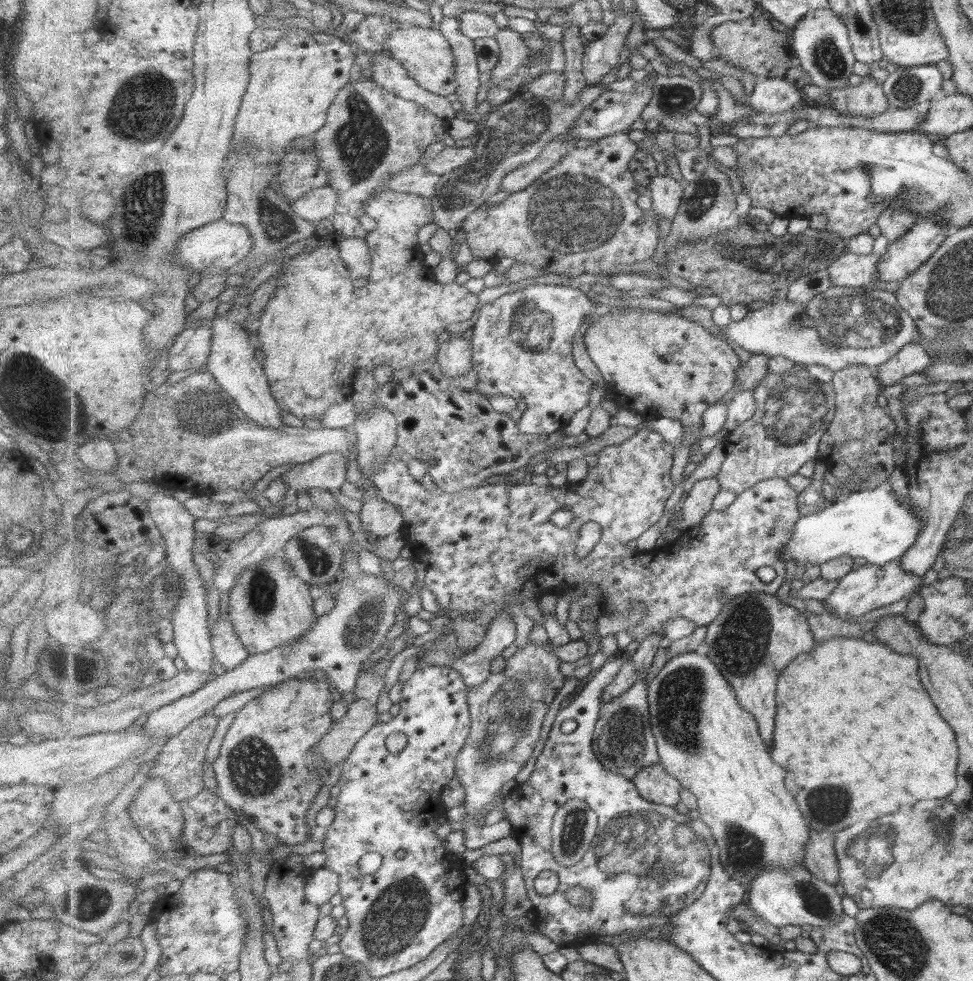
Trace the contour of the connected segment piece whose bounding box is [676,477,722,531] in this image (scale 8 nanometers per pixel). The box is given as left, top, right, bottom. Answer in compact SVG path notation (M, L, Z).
M717 477L700 479L694 483L687 498L684 500L683 516L676 525L686 531L700 525L706 516L713 510L713 500L719 494L722 486Z

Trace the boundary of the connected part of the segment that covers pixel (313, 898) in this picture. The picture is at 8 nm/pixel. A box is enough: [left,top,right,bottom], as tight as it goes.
[305,867,340,906]

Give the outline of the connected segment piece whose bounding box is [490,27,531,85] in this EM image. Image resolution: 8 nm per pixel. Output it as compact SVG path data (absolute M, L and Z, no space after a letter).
M509 27L500 28L495 37L500 44L502 61L491 72L490 84L493 85L502 83L505 79L517 74L531 54L526 42L523 42L522 34Z

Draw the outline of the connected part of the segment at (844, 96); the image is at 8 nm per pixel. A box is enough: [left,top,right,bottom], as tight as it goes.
[828,75,887,118]

